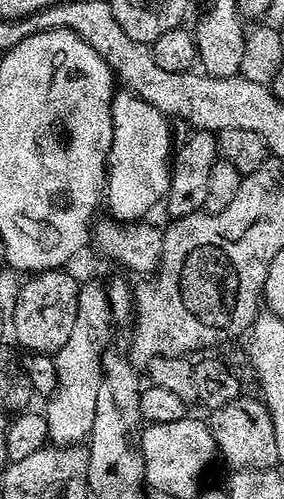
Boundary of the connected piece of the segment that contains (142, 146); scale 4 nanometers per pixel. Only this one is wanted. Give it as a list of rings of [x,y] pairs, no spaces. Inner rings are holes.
[[[120,89],[112,97],[112,144],[106,168],[106,205],[112,209],[111,218],[119,221],[140,221],[156,202],[168,194],[170,160],[174,155],[172,127],[169,116],[163,115],[150,101],[142,101],[132,91]]]

